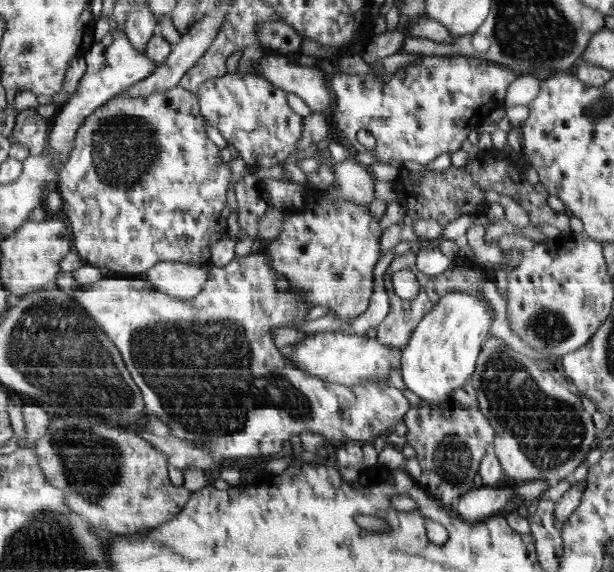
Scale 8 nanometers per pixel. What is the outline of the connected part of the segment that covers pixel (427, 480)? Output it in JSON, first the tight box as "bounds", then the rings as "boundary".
{"bounds":[405,404,493,506],"boundary":[[[449,404],[451,408],[411,408],[405,416],[409,426],[409,444],[417,452],[417,460],[423,468],[423,484],[427,490],[447,506],[457,506],[461,498],[473,490],[473,476],[479,462],[485,458],[487,446],[493,440],[493,426],[479,408],[457,408],[461,404]]]}

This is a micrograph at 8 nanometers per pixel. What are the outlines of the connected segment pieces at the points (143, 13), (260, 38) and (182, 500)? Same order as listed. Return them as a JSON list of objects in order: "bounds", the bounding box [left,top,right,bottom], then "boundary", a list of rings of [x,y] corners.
[{"bounds":[125,2,159,54],"boundary":[[[139,2],[129,12],[129,16],[127,16],[125,32],[133,40],[135,48],[141,54],[145,54],[149,40],[153,40],[153,36],[159,32],[159,28],[157,28],[157,16],[155,16],[153,8],[151,6],[145,6],[145,2]]]},{"bounds":[257,20,301,56],"boundary":[[[267,20],[257,26],[257,42],[275,54],[289,56],[293,52],[299,52],[301,46],[301,34],[291,24],[285,24],[281,20]]]},{"bounds":[35,414,195,536],"boundary":[[[87,414],[53,416],[49,432],[35,444],[35,450],[37,462],[43,468],[47,480],[65,492],[69,508],[81,514],[91,526],[111,532],[113,536],[137,536],[169,524],[189,506],[189,500],[193,500],[195,494],[185,486],[175,486],[171,478],[171,460],[165,450],[157,450],[153,442],[137,434],[99,424],[99,418]]]}]

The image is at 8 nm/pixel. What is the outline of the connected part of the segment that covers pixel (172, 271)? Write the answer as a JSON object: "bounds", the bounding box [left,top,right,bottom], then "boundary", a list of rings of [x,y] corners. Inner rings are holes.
{"bounds":[149,262,209,302],"boundary":[[[165,262],[157,264],[153,272],[149,272],[149,282],[183,302],[193,302],[205,292],[205,284],[209,282],[209,272],[201,270],[201,266],[181,264],[181,262]]]}

